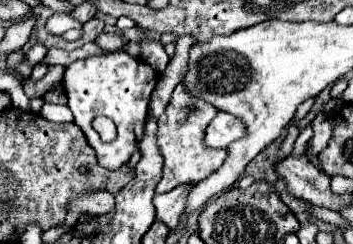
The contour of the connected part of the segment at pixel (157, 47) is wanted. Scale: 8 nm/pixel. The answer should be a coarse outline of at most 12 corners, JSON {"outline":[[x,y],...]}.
{"outline":[[137,27],[120,30],[121,37],[138,42],[141,58],[163,73],[169,55],[161,39],[149,39]]}

